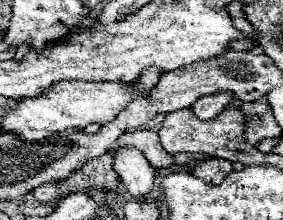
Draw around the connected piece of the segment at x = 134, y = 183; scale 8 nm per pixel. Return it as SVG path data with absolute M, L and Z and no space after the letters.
M132 146L118 148L114 156L114 170L120 174L126 192L134 200L148 200L154 188L154 168L140 150Z

